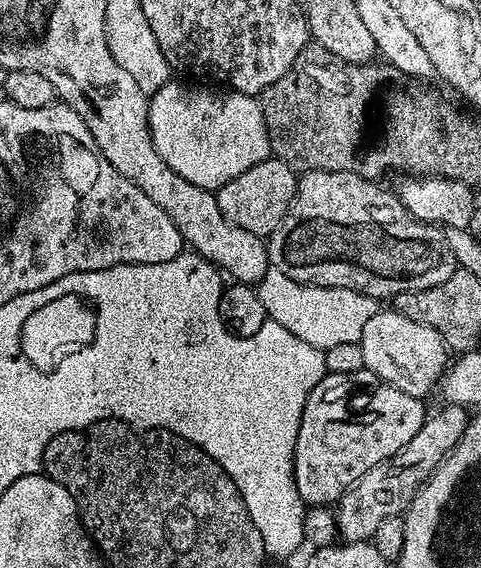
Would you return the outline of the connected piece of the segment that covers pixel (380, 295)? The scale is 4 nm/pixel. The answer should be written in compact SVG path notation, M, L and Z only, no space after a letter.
M306 171L297 180L297 192L281 224L268 236L269 262L300 283L316 287L355 289L378 301L392 300L400 291L427 289L447 281L458 263L445 243L440 226L418 223L396 194L381 188L380 182L364 179L350 171Z

